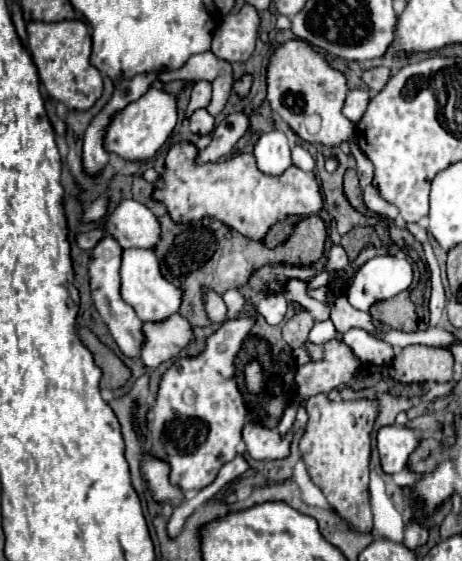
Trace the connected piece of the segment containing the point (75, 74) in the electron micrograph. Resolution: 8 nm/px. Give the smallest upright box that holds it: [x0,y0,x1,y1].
[28,21,102,109]

